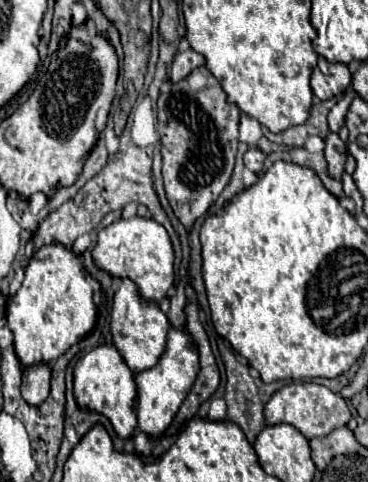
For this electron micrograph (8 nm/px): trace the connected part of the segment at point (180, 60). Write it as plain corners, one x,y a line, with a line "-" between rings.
193,49
177,53
173,59
173,67
171,67
171,81
177,83
177,81
185,79
195,67
201,67
201,65
205,65
205,57
195,53

